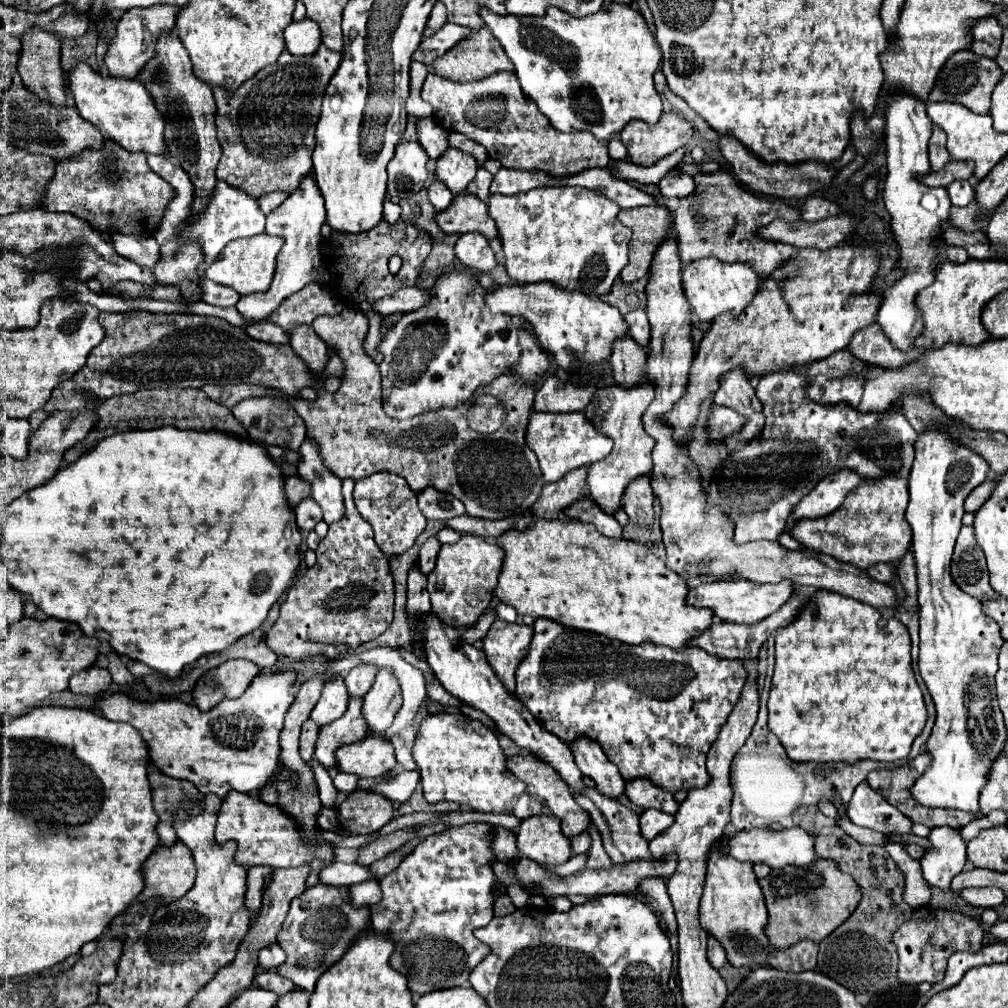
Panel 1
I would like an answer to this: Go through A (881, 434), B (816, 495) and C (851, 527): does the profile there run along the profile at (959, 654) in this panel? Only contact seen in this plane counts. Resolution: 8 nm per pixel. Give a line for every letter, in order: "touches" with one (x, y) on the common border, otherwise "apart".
A: touches (913, 456)
B: apart
C: touches (905, 513)

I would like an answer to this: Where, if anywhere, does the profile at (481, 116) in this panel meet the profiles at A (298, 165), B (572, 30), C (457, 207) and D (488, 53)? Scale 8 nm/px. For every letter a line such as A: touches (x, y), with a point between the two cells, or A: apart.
A: apart
B: touches (547, 116)
C: apart
D: touches (469, 80)

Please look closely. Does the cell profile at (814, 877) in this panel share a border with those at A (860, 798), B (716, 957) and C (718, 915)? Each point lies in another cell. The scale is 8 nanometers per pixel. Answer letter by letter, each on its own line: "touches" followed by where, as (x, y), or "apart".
A: apart
B: apart
C: touches (767, 914)

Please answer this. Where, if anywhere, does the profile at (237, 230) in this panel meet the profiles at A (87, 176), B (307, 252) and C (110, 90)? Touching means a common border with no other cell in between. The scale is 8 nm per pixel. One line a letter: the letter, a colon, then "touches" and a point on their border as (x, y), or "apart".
A: touches (167, 183)
B: touches (265, 223)
C: touches (156, 154)

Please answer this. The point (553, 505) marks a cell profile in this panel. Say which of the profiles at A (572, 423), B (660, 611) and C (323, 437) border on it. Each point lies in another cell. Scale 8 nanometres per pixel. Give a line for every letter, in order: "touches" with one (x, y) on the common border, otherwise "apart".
A: touches (565, 474)
B: touches (546, 518)
C: touches (538, 497)

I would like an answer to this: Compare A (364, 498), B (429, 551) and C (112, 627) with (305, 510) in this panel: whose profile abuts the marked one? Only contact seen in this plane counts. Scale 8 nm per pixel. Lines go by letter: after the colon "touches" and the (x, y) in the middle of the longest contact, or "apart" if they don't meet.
A: apart
B: apart
C: touches (295, 519)

